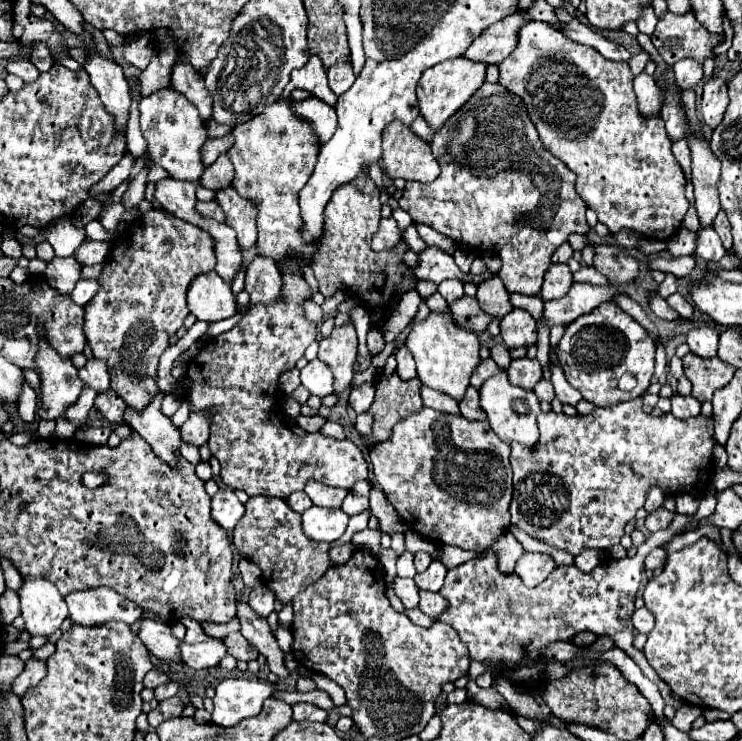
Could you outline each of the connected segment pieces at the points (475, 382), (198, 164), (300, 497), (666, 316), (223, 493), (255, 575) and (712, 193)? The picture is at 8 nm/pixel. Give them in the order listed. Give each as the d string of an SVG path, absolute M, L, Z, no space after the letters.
M491 358L481 360L479 366L477 366L477 370L475 370L475 374L471 376L471 386L479 390L479 386L481 386L489 376L495 376L497 372L501 372L501 368L499 368Z
M165 88L147 96L139 102L141 110L141 130L149 144L149 156L155 164L163 166L171 178L175 180L187 180L195 182L199 186L199 180L203 176L203 160L201 160L201 148L207 140L207 128L203 120L199 118L199 112L183 94L179 94L173 88Z
M295 492L295 494L291 494L291 496L287 498L287 504L289 504L295 512L299 512L299 514L313 506L311 498L307 498L307 494L305 494L305 492Z
M649 292L649 304L651 304L651 310L657 318L661 318L661 320L679 320L679 314L675 314L675 310L671 310L671 306L667 306L665 298L657 296L655 292Z
M221 488L213 500L211 500L211 516L213 520L223 526L225 530L233 530L235 524L245 514L245 506L237 500L235 492L231 488Z
M239 560L239 570L241 570L241 576L243 576L243 582L253 588L257 582L259 582L259 576L261 576L261 570L251 562L251 560Z
M687 130L687 140L691 142L691 158L693 158L693 188L695 188L695 208L701 228L713 226L719 208L719 162L713 156L707 140L697 140L691 130Z

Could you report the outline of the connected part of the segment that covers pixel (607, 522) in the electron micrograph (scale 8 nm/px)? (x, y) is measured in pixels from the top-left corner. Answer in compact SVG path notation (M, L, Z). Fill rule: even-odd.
M635 398L629 402L595 408L585 416L541 412L537 416L537 426L541 436L531 450L525 446L511 446L511 524L525 530L529 536L573 556L577 556L583 548L603 550L619 544L627 522L645 504L651 486L659 486L667 496L679 496L685 492L695 498L703 498L711 486L711 474L715 466L713 418L703 418L699 414L689 420L679 420L671 412L655 418L645 414L641 398Z

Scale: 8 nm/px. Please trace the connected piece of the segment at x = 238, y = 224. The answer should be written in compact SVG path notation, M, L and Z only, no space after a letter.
M225 188L217 192L217 202L225 210L227 224L237 232L237 242L241 248L251 248L257 242L257 210L255 202L247 202L243 196L235 194L235 190Z

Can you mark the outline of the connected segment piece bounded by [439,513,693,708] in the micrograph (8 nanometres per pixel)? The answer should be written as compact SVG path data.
M675 516L669 530L659 530L647 537L637 548L633 558L603 560L595 570L581 572L575 566L557 566L551 576L535 586L527 588L517 574L501 574L497 570L495 554L487 554L485 558L469 560L457 568L451 568L445 576L445 584L441 588L441 596L447 598L449 610L439 616L441 622L453 626L465 646L469 648L471 660L487 660L501 666L501 670L511 670L521 666L539 664L539 652L557 640L569 642L577 632L593 632L597 636L611 636L615 646L627 652L641 672L651 682L659 686L659 692L665 704L679 708L683 702L673 696L669 686L651 670L642 651L633 646L633 622L631 614L635 610L635 594L641 584L643 560L655 548L667 542L693 522L693 516Z

